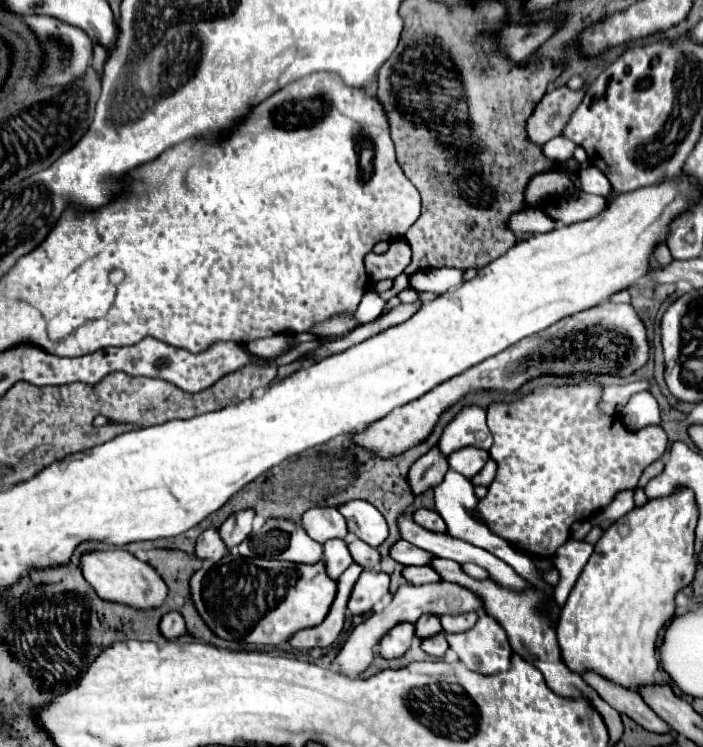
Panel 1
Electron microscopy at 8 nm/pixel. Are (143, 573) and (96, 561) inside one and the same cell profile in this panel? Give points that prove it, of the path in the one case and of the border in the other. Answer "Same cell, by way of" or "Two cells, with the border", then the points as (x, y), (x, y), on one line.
Same cell, by way of (144, 571), (110, 570)

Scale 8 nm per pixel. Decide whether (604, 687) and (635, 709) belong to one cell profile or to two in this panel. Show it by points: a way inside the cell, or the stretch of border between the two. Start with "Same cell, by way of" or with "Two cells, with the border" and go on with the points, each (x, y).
Same cell, by way of (620, 696)

